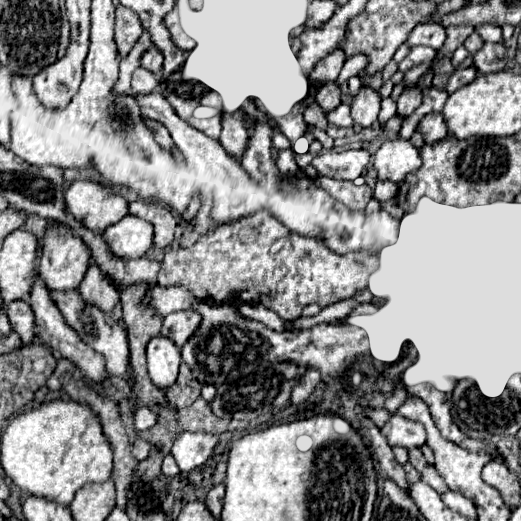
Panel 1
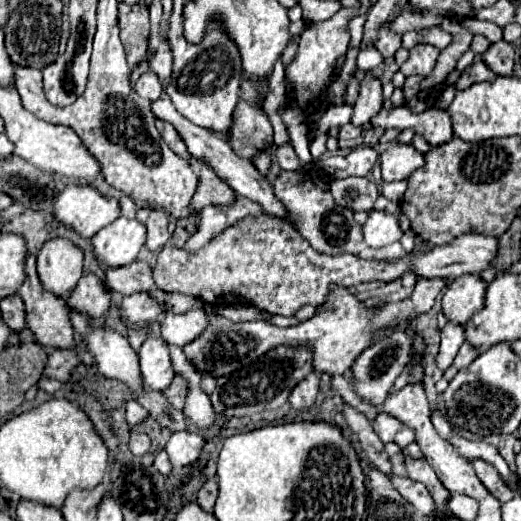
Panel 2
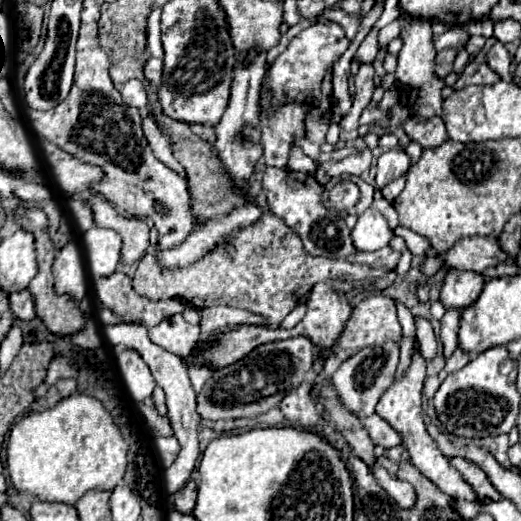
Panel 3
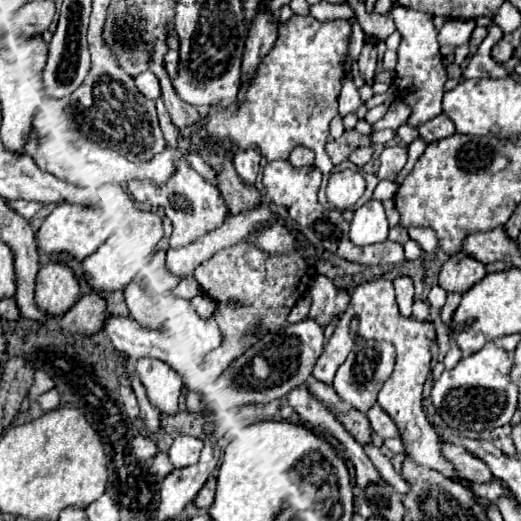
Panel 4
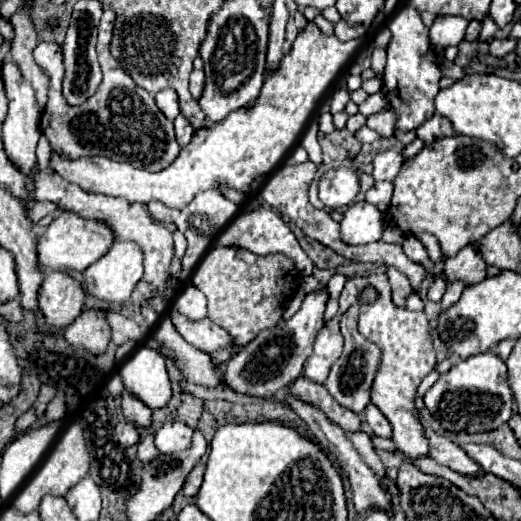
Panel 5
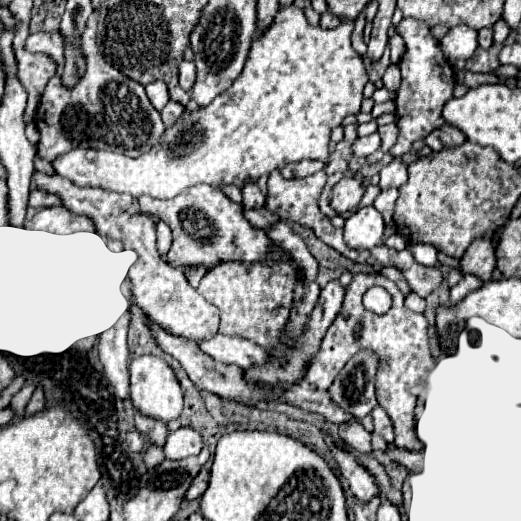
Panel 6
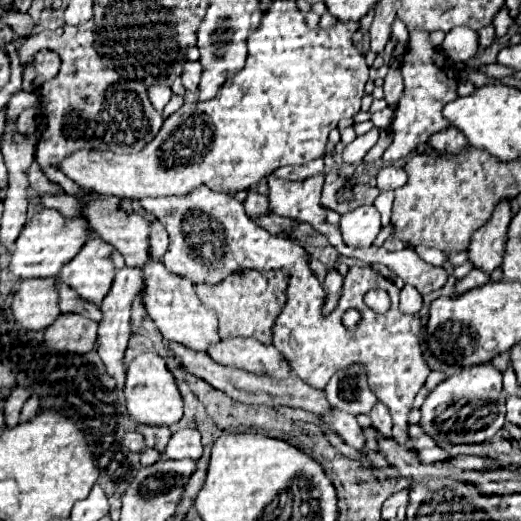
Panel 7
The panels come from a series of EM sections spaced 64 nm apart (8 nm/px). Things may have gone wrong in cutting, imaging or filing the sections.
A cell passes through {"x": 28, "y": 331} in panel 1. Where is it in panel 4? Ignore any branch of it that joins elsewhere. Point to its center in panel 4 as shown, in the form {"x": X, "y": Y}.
{"x": 8, "y": 309}

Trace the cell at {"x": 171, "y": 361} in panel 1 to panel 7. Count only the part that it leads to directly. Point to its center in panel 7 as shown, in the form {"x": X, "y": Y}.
{"x": 153, "y": 399}

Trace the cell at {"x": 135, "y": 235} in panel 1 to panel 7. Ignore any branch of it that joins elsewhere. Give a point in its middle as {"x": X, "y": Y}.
{"x": 90, "y": 275}

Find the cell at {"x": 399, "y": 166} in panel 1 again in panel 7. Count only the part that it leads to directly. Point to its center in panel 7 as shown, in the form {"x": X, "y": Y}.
{"x": 389, "y": 178}

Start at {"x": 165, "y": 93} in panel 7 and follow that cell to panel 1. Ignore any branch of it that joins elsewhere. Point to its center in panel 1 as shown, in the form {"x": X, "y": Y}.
{"x": 143, "y": 82}

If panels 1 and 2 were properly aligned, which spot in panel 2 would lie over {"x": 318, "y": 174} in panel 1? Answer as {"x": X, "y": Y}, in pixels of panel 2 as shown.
{"x": 323, "y": 175}

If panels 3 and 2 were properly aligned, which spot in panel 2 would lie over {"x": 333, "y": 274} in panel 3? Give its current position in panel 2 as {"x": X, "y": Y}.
{"x": 339, "y": 272}

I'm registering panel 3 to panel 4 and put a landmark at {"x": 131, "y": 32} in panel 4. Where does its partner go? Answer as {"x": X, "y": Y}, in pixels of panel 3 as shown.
{"x": 120, "y": 42}

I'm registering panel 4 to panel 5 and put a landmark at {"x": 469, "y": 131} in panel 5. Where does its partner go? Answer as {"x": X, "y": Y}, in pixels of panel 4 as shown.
{"x": 472, "y": 131}

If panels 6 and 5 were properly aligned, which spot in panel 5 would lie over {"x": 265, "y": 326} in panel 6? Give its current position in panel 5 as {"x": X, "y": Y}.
{"x": 255, "y": 318}

